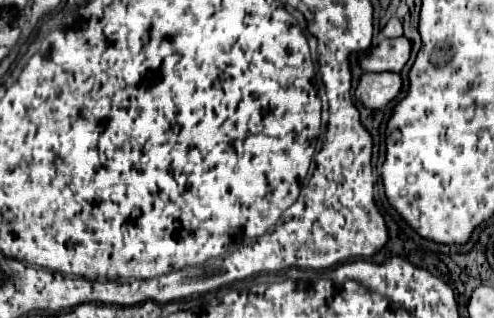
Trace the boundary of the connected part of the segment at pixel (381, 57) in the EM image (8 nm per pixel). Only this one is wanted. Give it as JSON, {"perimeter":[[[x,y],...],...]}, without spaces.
{"perimeter":[[[397,37],[397,39],[383,39],[375,49],[363,53],[359,63],[363,71],[401,73],[409,57],[411,57],[411,41],[407,37]]]}

